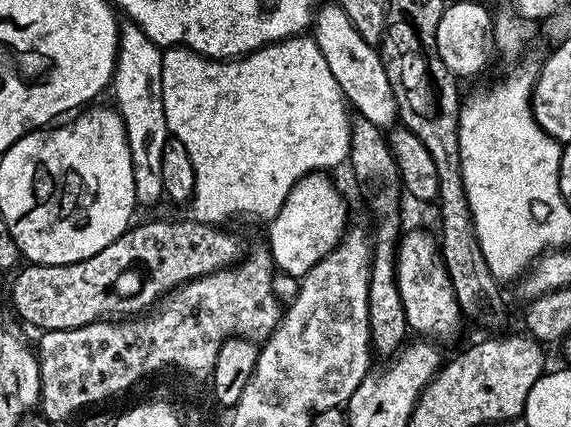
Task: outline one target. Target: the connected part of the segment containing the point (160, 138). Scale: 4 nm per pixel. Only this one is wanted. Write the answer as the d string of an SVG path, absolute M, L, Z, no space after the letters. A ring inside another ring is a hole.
M127 22L119 30L119 53L115 56L114 107L125 126L134 168L136 205L155 204L164 199L161 186L161 153L169 139L165 122L165 98L161 62L163 49L153 43L136 24Z

